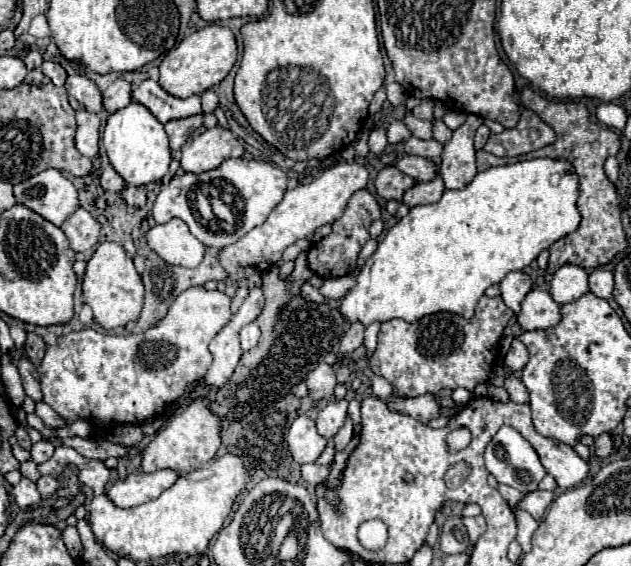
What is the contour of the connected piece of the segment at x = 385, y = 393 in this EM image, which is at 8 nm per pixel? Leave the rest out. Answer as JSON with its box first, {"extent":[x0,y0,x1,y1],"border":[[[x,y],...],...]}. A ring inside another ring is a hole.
{"extent":[363,367,393,400],"border":[[[367,367],[363,373],[371,380],[374,396],[383,400],[387,400],[392,396],[393,386],[388,381],[385,381],[383,377],[374,374],[370,367]]]}

